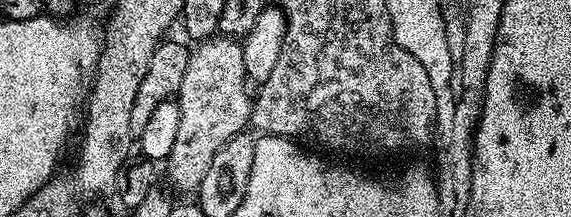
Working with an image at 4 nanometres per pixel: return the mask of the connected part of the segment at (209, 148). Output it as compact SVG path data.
M220 34L200 41L190 51L187 71L175 97L179 106L179 130L167 161L169 180L181 192L196 193L215 154L233 136L246 131L253 100L251 92L245 89L243 54L236 39Z

